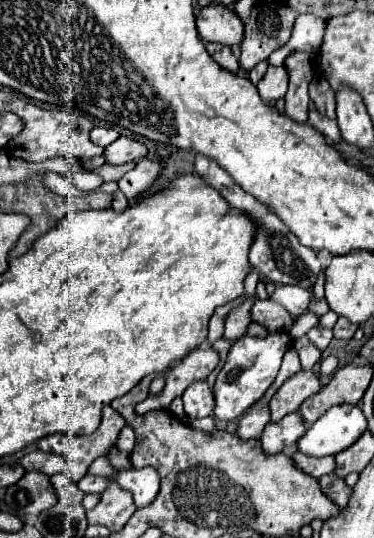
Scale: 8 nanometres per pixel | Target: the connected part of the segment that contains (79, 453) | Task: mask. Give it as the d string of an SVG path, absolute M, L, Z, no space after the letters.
M106 405L102 411L102 423L94 433L70 439L62 439L62 435L48 435L38 441L38 449L62 455L68 463L72 479L80 481L86 475L88 465L94 461L94 457L106 455L106 451L116 443L118 433L124 425L124 417L116 409Z

